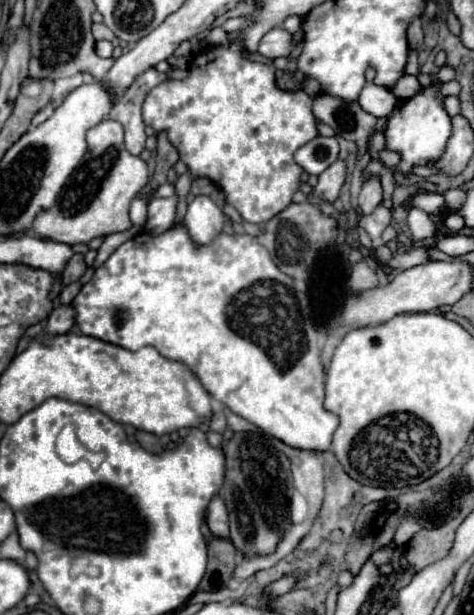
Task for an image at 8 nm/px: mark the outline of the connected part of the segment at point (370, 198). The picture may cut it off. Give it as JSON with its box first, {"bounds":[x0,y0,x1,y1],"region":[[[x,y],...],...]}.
{"bounds":[359,178,383,216],"region":[[[373,178],[373,180],[363,184],[361,194],[359,194],[359,208],[361,208],[363,216],[371,214],[381,204],[381,194],[383,194],[383,190],[381,190],[379,180]]]}

